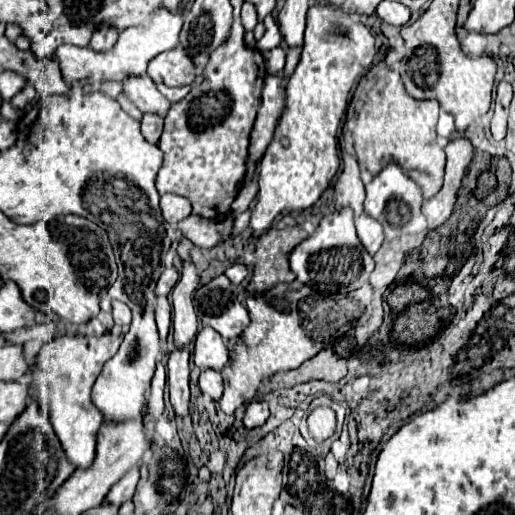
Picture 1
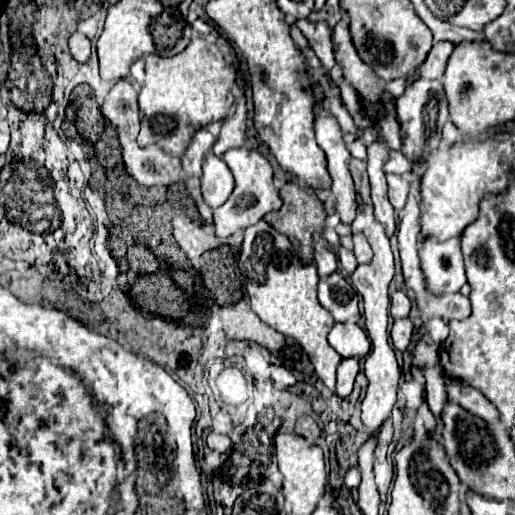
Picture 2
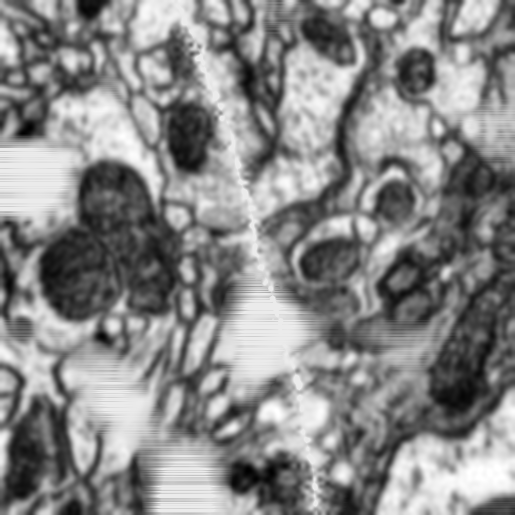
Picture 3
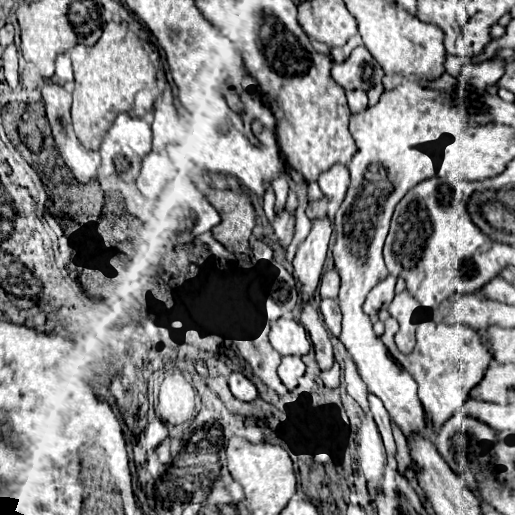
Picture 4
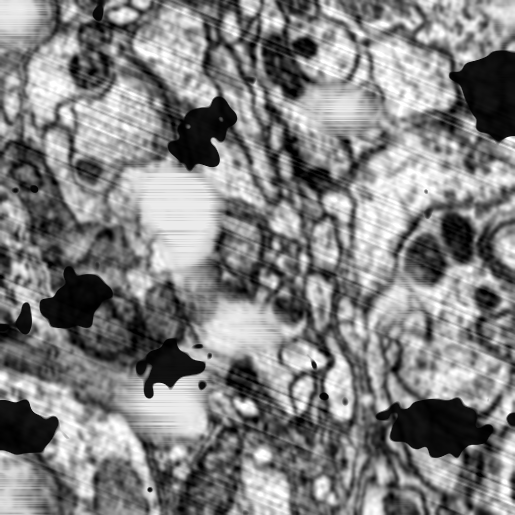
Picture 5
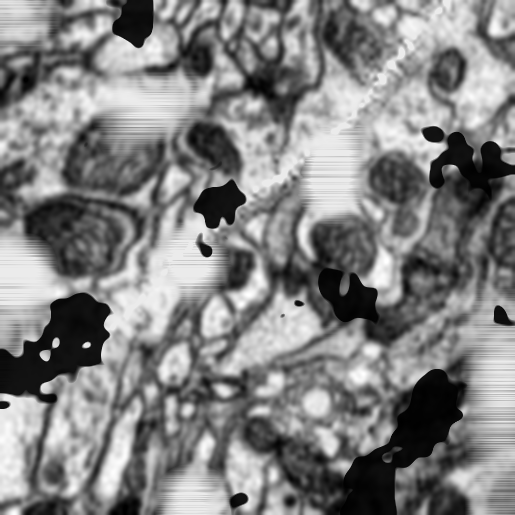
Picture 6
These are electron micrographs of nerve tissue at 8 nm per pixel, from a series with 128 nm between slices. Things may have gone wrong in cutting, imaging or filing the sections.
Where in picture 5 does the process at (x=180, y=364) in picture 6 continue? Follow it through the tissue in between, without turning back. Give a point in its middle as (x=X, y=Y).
(x=323, y=245)

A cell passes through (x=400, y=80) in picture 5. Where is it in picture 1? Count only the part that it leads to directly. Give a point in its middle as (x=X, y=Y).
(x=135, y=46)

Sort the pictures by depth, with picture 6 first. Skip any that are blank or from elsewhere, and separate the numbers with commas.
6, 3, 1, 4, 5, 2

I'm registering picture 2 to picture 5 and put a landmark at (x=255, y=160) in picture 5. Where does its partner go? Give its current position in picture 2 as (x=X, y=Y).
(x=320, y=137)

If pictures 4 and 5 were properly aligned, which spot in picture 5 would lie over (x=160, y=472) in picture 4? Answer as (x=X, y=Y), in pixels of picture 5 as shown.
(x=179, y=488)

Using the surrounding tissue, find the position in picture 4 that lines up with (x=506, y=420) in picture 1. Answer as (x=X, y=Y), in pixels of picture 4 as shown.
(x=3, y=375)

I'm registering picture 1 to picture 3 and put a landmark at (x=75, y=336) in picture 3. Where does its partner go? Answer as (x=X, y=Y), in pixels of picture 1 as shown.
(x=84, y=312)

